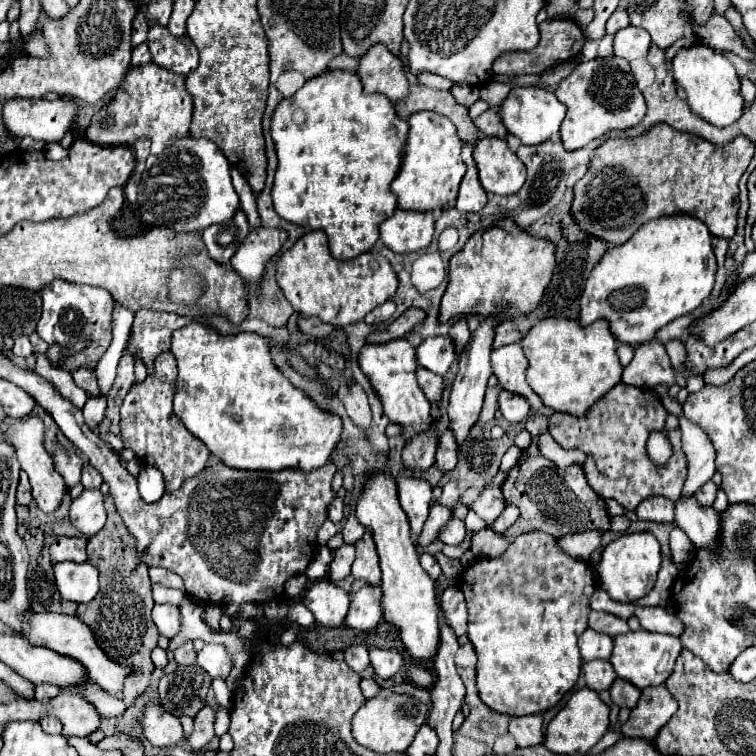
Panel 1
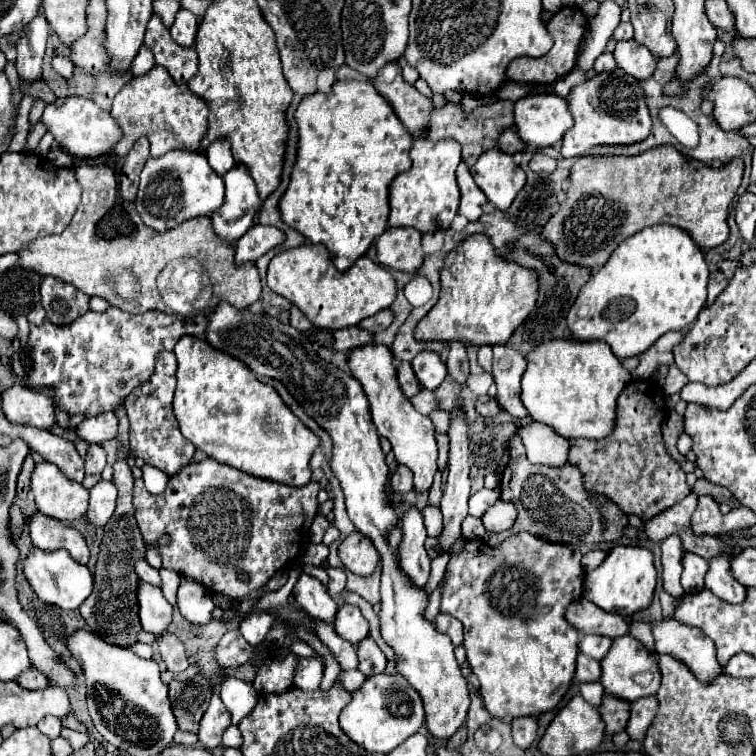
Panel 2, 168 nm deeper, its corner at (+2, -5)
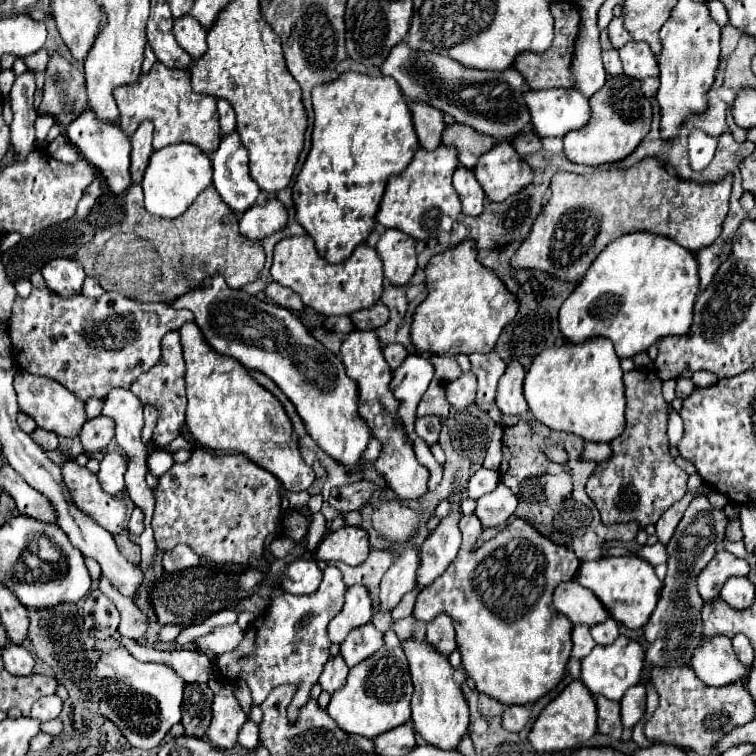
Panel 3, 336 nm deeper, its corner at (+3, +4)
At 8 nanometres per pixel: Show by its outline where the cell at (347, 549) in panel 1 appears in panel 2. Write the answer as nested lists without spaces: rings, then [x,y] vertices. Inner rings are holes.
[[[328,567],[326,571],[328,571],[328,577],[330,577],[330,581],[328,581],[328,591],[330,591],[330,595],[336,599],[338,593],[340,593],[340,591],[344,589],[344,585],[346,585],[346,573],[344,573],[344,569],[340,569],[340,567]]]

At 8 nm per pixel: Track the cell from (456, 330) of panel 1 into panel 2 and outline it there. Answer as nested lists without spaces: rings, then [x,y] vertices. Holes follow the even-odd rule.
[[[452,341],[450,343],[450,355],[446,359],[448,365],[448,375],[456,381],[456,383],[466,383],[466,377],[470,375],[468,371],[468,355],[466,355],[466,345],[462,345],[462,341]]]

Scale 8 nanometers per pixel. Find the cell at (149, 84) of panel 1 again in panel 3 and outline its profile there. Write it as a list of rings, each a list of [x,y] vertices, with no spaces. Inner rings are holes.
[[[155,62],[149,74],[141,74],[141,78],[133,84],[119,86],[115,90],[115,100],[121,110],[119,126],[129,138],[143,120],[151,120],[155,124],[155,150],[177,142],[189,142],[201,148],[207,156],[211,156],[221,142],[217,100],[213,96],[195,94],[189,82],[189,74],[185,70],[167,68],[163,62]]]

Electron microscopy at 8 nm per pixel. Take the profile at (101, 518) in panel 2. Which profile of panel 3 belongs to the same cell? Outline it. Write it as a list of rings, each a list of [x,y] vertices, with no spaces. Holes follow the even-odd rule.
[[[107,452],[105,458],[101,460],[101,470],[99,470],[99,482],[105,492],[109,494],[119,494],[125,488],[125,466],[127,458],[119,452]]]

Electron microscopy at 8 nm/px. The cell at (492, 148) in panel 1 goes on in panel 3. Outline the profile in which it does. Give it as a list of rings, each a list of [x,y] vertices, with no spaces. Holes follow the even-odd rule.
[[[499,142],[479,158],[475,178],[489,202],[503,202],[533,182],[533,170],[509,142]]]

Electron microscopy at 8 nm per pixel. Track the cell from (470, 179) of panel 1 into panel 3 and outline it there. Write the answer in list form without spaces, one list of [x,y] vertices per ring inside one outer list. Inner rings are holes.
[[[459,166],[455,176],[453,176],[453,186],[455,186],[455,190],[463,202],[463,214],[479,216],[485,208],[485,192],[479,186],[473,170]]]

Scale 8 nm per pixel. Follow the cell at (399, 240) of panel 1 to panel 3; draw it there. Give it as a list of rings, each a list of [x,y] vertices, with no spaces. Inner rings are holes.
[[[385,230],[377,242],[377,252],[383,260],[383,274],[389,284],[409,284],[417,268],[415,240],[399,230]]]

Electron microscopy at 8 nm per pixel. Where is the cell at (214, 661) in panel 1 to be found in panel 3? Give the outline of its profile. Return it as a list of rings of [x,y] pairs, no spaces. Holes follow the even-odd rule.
[[[231,624],[231,626],[221,626],[221,628],[213,628],[211,632],[207,632],[203,638],[201,638],[201,646],[203,650],[207,652],[213,652],[213,654],[223,654],[223,652],[231,652],[241,640],[243,640],[243,630],[237,626],[237,624]]]

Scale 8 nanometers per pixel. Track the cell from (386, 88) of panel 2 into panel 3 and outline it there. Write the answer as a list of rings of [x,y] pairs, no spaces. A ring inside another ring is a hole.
[[[411,102],[411,112],[413,112],[413,122],[415,122],[415,132],[419,136],[419,142],[425,150],[435,150],[441,144],[441,134],[445,130],[443,114],[427,104],[421,102]]]

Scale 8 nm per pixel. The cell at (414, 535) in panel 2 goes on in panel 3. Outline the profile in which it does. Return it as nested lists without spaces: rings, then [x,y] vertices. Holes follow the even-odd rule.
[[[405,548],[399,558],[395,558],[393,566],[385,572],[381,580],[379,592],[379,608],[381,612],[391,612],[399,600],[415,588],[415,574],[419,566],[419,552],[415,548]]]

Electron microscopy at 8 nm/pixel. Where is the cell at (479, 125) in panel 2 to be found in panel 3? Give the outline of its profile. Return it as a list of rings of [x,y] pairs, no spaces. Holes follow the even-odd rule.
[[[453,124],[451,128],[445,128],[443,144],[457,148],[459,162],[465,168],[473,170],[473,166],[477,166],[477,158],[481,158],[481,154],[485,154],[485,150],[491,150],[495,146],[495,140],[491,136],[471,130],[469,126]]]

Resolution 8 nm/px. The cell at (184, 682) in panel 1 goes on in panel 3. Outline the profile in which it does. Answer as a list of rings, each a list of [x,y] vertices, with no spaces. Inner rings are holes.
[[[187,684],[185,700],[183,700],[183,720],[187,736],[203,738],[207,734],[211,722],[211,704],[213,692],[207,684]]]

